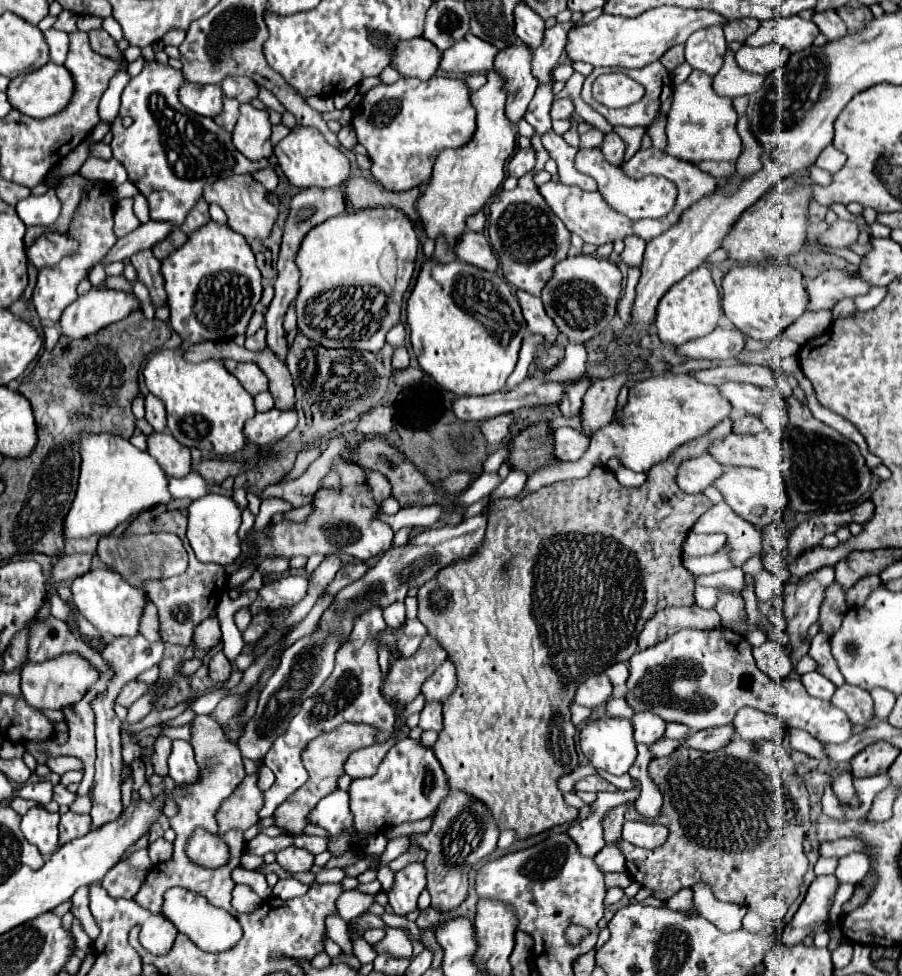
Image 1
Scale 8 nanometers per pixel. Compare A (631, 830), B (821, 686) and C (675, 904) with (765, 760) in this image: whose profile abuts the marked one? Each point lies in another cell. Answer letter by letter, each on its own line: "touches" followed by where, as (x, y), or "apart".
A: touches (644, 821)
B: apart
C: touches (677, 892)

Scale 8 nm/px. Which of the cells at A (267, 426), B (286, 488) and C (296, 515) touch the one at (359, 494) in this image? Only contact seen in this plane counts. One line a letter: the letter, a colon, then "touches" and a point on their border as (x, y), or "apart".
A: apart
B: touches (313, 495)
C: touches (300, 522)

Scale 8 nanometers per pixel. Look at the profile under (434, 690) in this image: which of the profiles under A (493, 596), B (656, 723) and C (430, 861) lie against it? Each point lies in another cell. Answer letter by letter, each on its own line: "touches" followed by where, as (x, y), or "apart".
A: touches (456, 678)
B: apart
C: apart

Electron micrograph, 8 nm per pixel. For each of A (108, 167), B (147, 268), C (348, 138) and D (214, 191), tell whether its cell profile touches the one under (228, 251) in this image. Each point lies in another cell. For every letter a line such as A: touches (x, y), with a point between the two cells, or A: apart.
A: apart
B: touches (162, 282)
C: apart
D: touches (237, 232)

